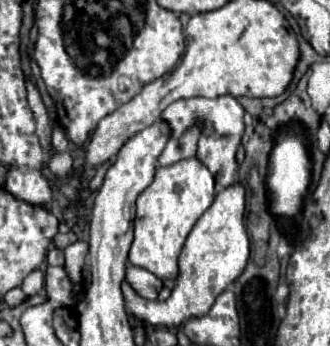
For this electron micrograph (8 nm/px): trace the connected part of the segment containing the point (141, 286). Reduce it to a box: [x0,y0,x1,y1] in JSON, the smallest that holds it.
[127,265,163,299]

